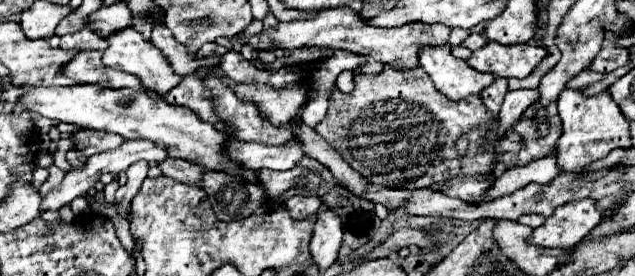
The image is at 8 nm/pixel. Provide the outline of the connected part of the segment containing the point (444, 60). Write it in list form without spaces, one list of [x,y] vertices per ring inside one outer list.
[[[450,45],[424,47],[420,49],[418,59],[420,67],[430,75],[434,87],[452,101],[478,95],[494,81],[490,73],[478,73],[466,61],[456,59]]]

